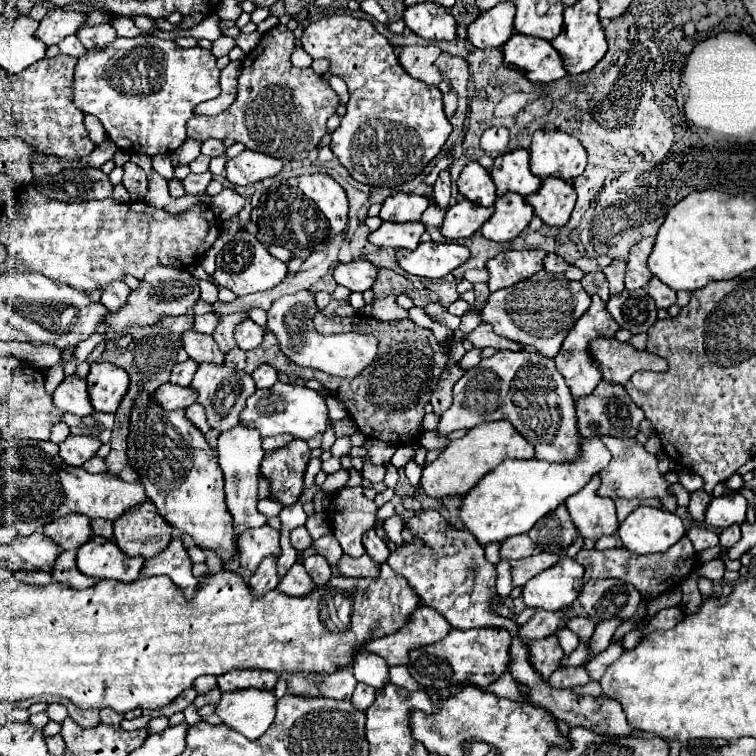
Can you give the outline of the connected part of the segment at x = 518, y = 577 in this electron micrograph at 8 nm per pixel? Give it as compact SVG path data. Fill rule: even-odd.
M535 553L527 559L517 559L515 563L511 563L511 575L513 575L513 585L523 587L531 577L535 577L537 573L541 573L543 569L549 569L551 565L559 563L561 555L557 553Z

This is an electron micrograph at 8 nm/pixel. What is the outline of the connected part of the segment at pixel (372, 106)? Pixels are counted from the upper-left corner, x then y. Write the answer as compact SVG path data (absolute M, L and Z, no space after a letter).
M351 15L323 17L305 27L301 43L313 59L327 59L331 63L331 73L341 77L349 87L347 113L341 117L341 125L333 131L329 147L337 155L341 165L347 167L351 177L359 183L375 187L399 187L417 177L427 167L427 163L443 149L453 131L443 111L443 93L437 87L407 75L403 67L399 67L399 59L389 39L381 35L367 19L357 19Z

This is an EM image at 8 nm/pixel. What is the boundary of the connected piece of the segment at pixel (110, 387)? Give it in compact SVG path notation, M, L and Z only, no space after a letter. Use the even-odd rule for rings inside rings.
M93 363L87 375L87 391L95 413L115 413L129 385L127 373L111 363Z

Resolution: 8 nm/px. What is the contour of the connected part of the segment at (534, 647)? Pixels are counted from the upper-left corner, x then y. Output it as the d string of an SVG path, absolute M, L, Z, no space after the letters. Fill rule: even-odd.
M549 635L547 639L537 639L535 643L531 643L529 653L531 653L533 667L545 679L559 667L561 659L563 659L563 649L559 645L559 637L557 635Z

